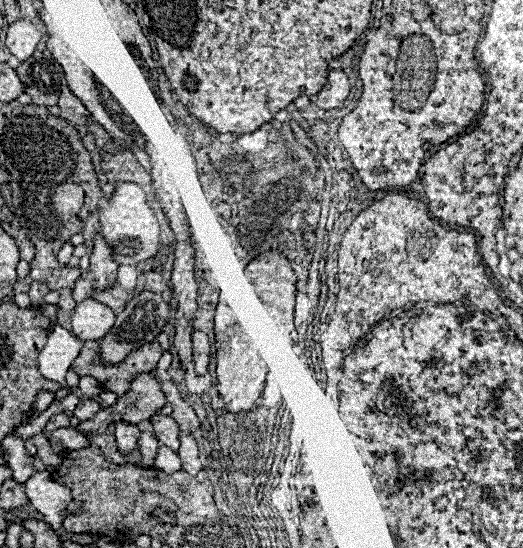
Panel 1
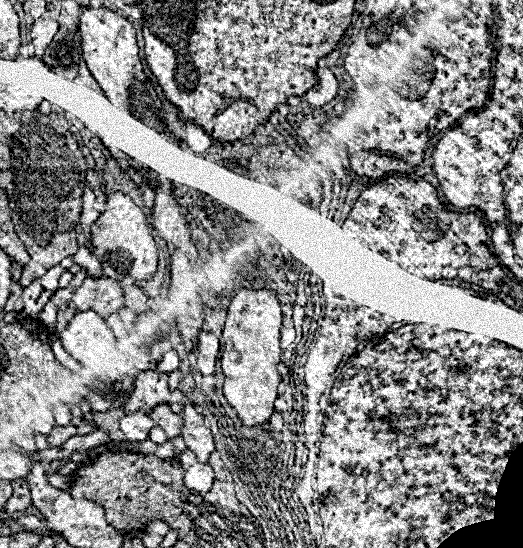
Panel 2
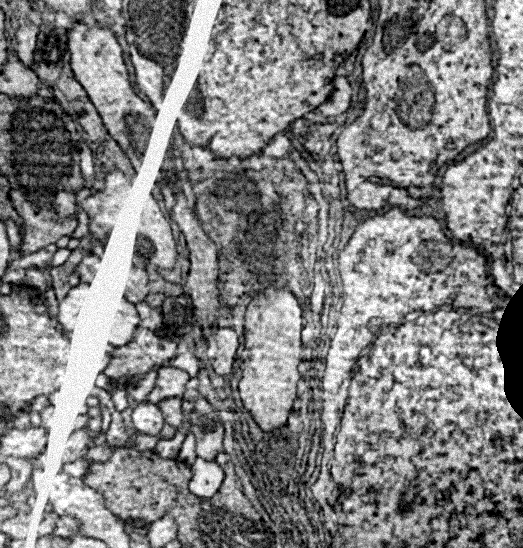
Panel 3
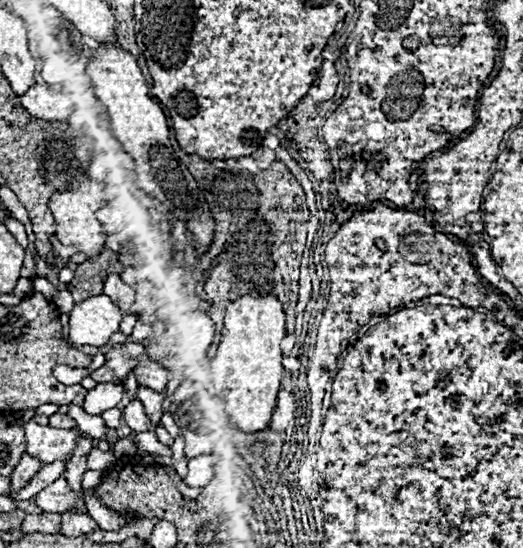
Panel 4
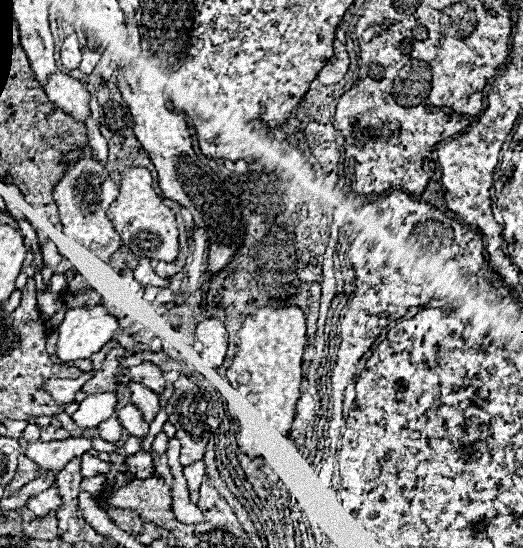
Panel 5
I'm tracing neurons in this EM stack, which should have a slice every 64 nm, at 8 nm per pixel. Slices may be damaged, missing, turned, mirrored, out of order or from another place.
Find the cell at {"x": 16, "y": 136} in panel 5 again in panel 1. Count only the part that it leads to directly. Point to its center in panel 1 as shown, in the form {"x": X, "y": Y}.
{"x": 42, "y": 152}

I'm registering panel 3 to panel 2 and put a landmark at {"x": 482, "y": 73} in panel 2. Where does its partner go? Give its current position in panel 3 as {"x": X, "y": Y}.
{"x": 479, "y": 102}

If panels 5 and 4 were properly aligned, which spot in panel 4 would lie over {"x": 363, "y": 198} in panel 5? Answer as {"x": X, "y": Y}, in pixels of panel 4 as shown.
{"x": 355, "y": 210}

